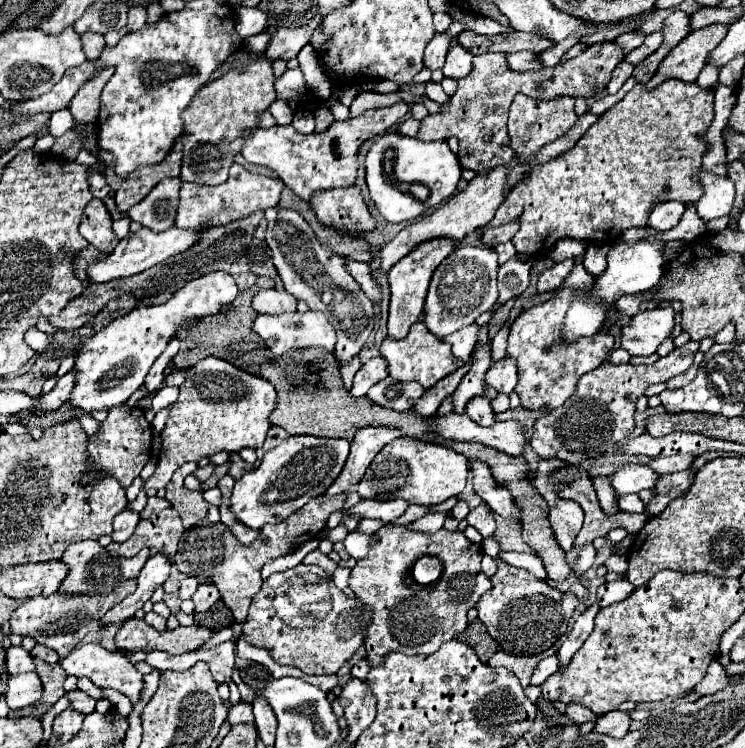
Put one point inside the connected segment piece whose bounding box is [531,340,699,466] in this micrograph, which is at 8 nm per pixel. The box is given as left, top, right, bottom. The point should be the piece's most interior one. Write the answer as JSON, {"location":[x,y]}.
{"location":[600,413]}

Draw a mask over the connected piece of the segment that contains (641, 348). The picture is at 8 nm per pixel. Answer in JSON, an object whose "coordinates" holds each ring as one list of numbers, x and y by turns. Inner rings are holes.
{"coordinates":[[671,306,639,312,629,328,621,328,621,346,631,356,651,356,659,344,671,338,675,328,675,310]]}

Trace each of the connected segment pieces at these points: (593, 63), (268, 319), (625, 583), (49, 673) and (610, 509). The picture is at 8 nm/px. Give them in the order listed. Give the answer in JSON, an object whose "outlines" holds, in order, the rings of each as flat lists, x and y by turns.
{"outlines":[[[597,42,593,46,589,46,585,52,581,52,579,56,557,64,555,68,543,68,541,72,515,72,509,68,505,54,495,54,495,52,487,52,481,56,473,58,473,70,469,76,459,80,459,88,457,92,451,96,451,104,447,106,445,112,435,114,435,116,427,116,425,120,421,120,421,130,419,130,419,138,421,140,447,140,451,136,459,138,459,162,463,168,471,168,477,174,481,172,489,172,497,166,503,166,507,162,511,162,511,158,515,156,511,144,509,144,509,134,507,134,507,112,509,106,515,98,515,94,523,92,535,100,553,100,557,96,571,96,571,98,599,98,609,80,611,80,611,72,615,70,615,66,625,58,623,50,613,44,613,42]],[[315,310,307,312,283,312,283,314,259,314,253,322,253,332,257,332,269,346,273,354,285,354,291,348,307,348,307,346,321,346,329,352,335,348,335,332,329,324,327,316]],[[621,578,621,580,615,580,615,582,605,582,597,592,597,604,601,608,605,608,613,602,625,600,631,592,633,592,633,584,627,578]],[[35,658,35,664,37,664,37,674,41,676,41,682,43,682,43,688,45,688,43,698,41,698,37,704,29,706,29,708,11,712,11,718,21,718,21,716,41,718,41,716,65,694,63,682,65,682,67,674,65,674,65,670,61,668,61,664,53,664,53,666,51,666,51,664,47,664,47,662,39,660,39,658]],[[593,478,593,484,595,484,595,490,597,490,597,496,599,496,599,502,603,506,603,510,607,514,617,514,619,510,615,508,615,502,613,502,613,490,607,482,607,478]]]}

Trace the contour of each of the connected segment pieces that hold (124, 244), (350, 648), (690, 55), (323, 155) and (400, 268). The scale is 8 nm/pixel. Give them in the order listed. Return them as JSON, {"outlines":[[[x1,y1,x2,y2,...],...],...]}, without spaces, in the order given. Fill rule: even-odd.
{"outlines":[[[171,226,169,230,165,232,153,232,149,228,141,228,139,232,135,234,127,234,119,244,117,244,117,250,107,256,107,260,101,260,101,262,95,262,89,266,87,274,93,282,109,282,113,278,125,278,125,276,135,276,151,266,157,266,159,262,175,256,175,254,181,254,185,250,189,250,203,234,203,228,201,230,183,230,183,228,177,228,177,226]],[[297,564,291,570,269,576,269,580,265,580,261,590,253,596,249,616,243,624,243,636,245,636,247,644,267,650,271,654,271,658,281,666,283,664,295,666,301,672,313,674,313,676,337,674,337,670,345,662,349,662,353,658,353,654,359,650,359,646,365,642,367,628,373,620,373,610,369,606,365,606,361,600,357,600,357,598,351,600,349,596,345,596,345,592,341,592,333,584,333,580,327,582,331,602,327,602,327,598,323,600,323,584,319,584,319,572,323,572,323,570,317,566]],[[711,24,707,28,691,32,661,62,659,70,655,72,655,76,645,84,645,90,653,90,655,86,659,86,661,82,665,82,669,78,677,78,677,80,685,80,685,82,695,82,699,72,705,66,705,58,725,38,727,28,729,28,727,24]],[[397,102,389,108,367,110,359,118,333,122,333,126,323,134,301,134,293,126,273,126,269,130,257,128,257,132,245,136,245,148,241,154,247,162,271,168,299,198,309,200,315,190,353,186,357,180,357,154,361,144,401,124,407,114,409,106,405,102]],[[427,240,389,270,389,288,391,288,391,308,389,308,389,322,387,322,389,336,393,336,395,340,403,340,409,328,421,318,427,288,437,264,441,264,459,244,461,240]]]}

